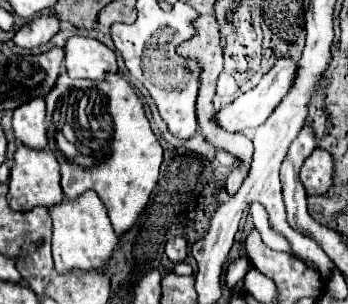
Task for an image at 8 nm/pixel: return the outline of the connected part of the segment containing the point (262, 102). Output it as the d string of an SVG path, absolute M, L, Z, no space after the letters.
M281 56L281 58L275 58L275 64L273 68L263 74L259 86L255 86L253 90L241 94L237 100L233 100L231 104L223 106L221 112L217 112L217 122L225 128L225 130L231 130L231 132L249 132L249 130L255 130L259 124L263 124L269 114L285 100L285 96L289 94L291 86L295 84L295 78L297 78L297 72L299 72L299 64L289 58L289 56Z

